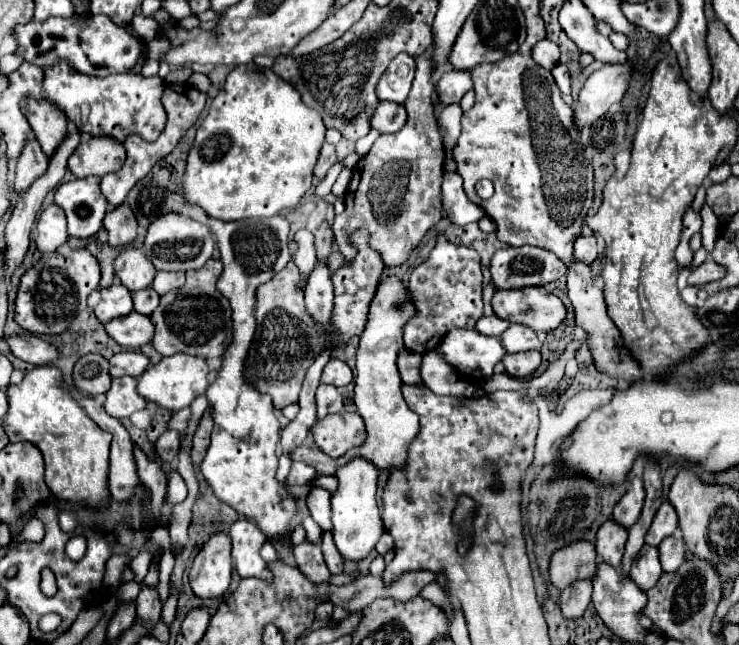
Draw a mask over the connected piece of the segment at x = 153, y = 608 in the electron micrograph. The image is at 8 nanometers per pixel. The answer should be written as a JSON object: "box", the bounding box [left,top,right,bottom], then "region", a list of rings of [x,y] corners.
{"box":[139,585,161,625],"region":[[[145,585],[139,593],[139,617],[147,621],[147,625],[151,625],[151,621],[155,621],[161,615],[161,599],[157,593],[157,587],[149,587]]]}

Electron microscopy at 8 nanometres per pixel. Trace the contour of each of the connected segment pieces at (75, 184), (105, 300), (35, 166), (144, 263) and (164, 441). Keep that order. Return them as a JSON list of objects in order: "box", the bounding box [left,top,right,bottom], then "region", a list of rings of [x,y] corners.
[{"box":[55,179,107,237],"region":[[[73,179],[63,183],[55,191],[55,205],[65,211],[67,227],[71,237],[91,237],[95,235],[107,213],[107,201],[99,193],[99,179]]]},{"box":[95,283,133,325],"region":[[[113,283],[111,287],[101,289],[101,301],[95,307],[95,315],[105,325],[117,317],[125,317],[131,309],[133,309],[131,293],[127,293],[123,285]]]},{"box":[15,139,47,193],"region":[[[31,139],[19,161],[17,161],[17,169],[15,169],[15,191],[21,193],[25,189],[29,189],[33,185],[35,179],[39,179],[45,171],[47,171],[47,155],[41,151],[39,143],[35,143],[35,139]]]},{"box":[115,247,155,291],"region":[[[127,247],[119,253],[115,259],[115,277],[129,289],[129,291],[139,291],[147,289],[153,283],[155,277],[155,267],[143,253],[135,247]]]},{"box":[155,431,179,463],"region":[[[165,431],[157,443],[155,443],[155,451],[157,455],[165,461],[165,463],[175,463],[177,459],[177,453],[179,453],[179,433],[177,431]]]}]

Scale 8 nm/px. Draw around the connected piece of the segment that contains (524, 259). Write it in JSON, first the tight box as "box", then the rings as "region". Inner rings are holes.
{"box":[491,247,567,289],"region":[[[505,247],[491,257],[491,279],[495,289],[521,289],[527,285],[545,285],[567,273],[565,265],[541,247]]]}

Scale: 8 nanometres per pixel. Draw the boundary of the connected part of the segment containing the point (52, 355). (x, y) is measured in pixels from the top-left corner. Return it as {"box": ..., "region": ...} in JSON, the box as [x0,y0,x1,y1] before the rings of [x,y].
{"box":[7,333,59,367],"region":[[[33,333],[13,335],[7,339],[7,343],[9,343],[15,357],[19,357],[27,363],[33,363],[37,367],[51,365],[59,357],[59,351],[49,341],[33,335]]]}

